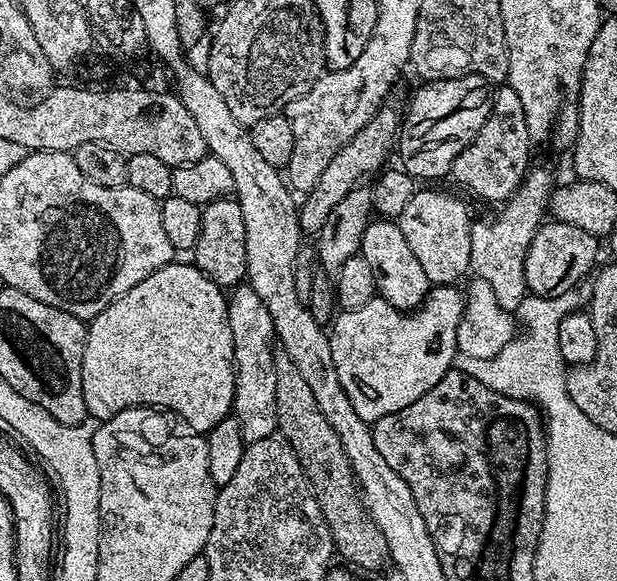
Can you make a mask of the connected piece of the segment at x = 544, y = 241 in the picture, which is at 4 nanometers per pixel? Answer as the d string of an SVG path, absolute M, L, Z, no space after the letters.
M545 222L534 234L534 242L530 242L530 250L526 250L526 286L529 293L541 298L561 296L589 275L588 271L596 264L597 237L591 236L586 230L578 230L578 226Z

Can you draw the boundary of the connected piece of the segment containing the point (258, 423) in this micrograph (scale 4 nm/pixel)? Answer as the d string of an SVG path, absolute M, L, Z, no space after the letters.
M240 286L233 292L236 293L233 296L231 293L228 300L228 321L230 322L232 341L234 342L232 363L236 366L236 389L232 399L232 412L236 421L240 423L245 445L249 445L254 442L262 442L262 438L270 438L277 435L278 432L276 426L276 371L274 370L274 358L277 353L277 349L274 347L276 327L270 318L270 310L266 310L262 298L258 298L258 294L254 294L251 287Z

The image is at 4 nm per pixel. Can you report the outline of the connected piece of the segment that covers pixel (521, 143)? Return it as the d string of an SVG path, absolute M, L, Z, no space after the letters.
M497 87L490 118L486 118L486 126L478 130L470 146L466 146L466 150L462 150L458 158L454 158L451 179L456 179L466 191L473 192L480 200L507 202L528 174L532 144L534 145L534 136L526 126L526 110L522 110L522 98L518 98L512 88Z

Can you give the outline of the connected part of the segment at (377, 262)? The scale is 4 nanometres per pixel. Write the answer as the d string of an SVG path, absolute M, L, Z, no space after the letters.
M373 218L368 221L366 234L362 234L359 255L366 258L366 262L374 270L374 282L377 293L390 306L403 312L410 312L420 307L428 297L430 285L422 265L407 244L399 223L392 218Z

